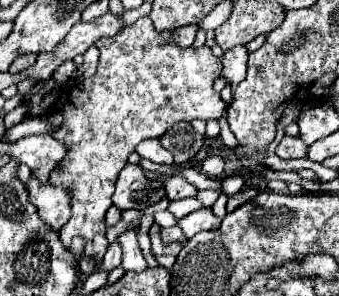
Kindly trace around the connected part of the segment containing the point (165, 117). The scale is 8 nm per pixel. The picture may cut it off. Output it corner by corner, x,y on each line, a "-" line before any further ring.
140,18
132,26
126,26
122,32
118,32
114,38
100,38
96,42
100,50
100,62
96,68
96,74
86,80
88,84
76,86
76,92
60,92
60,98
56,104
42,116
30,116
30,118
42,118
50,126
58,126
58,130
50,132
60,142
66,142
68,152
66,156
56,164
56,168
50,172
50,184
62,186
70,192
70,206
72,216
70,220
60,228
60,240
70,242
72,236
86,238
86,252
90,256
96,256
98,262
102,260
108,240
106,240
106,220
104,214
112,206
112,194
118,172
126,166
128,156
134,152
134,148
146,140
162,136
168,128
172,128
178,122
190,122
194,118
210,120
220,118
224,112
224,102
220,94
214,94
212,84
220,76
218,70
218,58
212,54
208,46
202,48
180,48
172,42
174,30
158,32
150,18

